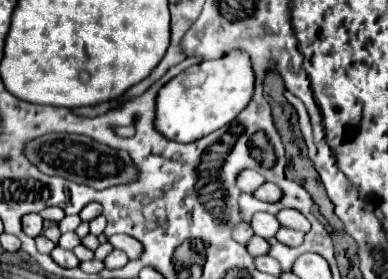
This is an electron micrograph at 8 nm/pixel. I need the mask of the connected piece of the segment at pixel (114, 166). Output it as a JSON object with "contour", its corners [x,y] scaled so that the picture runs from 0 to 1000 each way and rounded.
{"contour":[[[119,480],[67,509],[62,559],[113,624],[160,631],[170,645],[222,659],[247,681],[268,681],[299,659],[325,659],[351,638],[351,602],[325,545],[299,545],[227,487],[201,480]]]}

